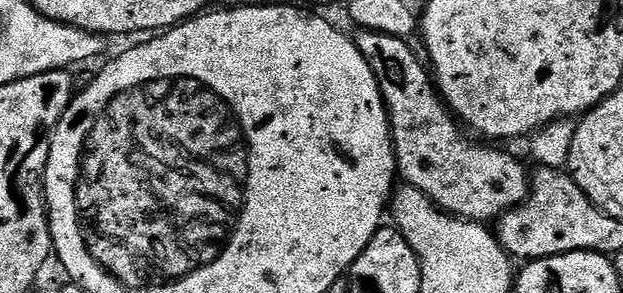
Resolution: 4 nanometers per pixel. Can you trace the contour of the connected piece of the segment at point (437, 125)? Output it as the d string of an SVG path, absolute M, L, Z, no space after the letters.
M357 29L355 33L356 47L360 49L362 56L366 56L380 85L384 107L388 110L388 123L392 129L392 147L396 149L396 169L399 177L407 185L420 191L425 199L431 200L439 209L455 217L466 218L470 222L495 223L508 210L523 204L530 191L530 170L527 170L514 155L499 150L496 147L499 145L485 144L483 141L471 142L464 135L465 127L448 109L439 90L436 89L429 67L422 58L420 63L419 56L408 47L409 43L405 39L386 36L373 30Z

